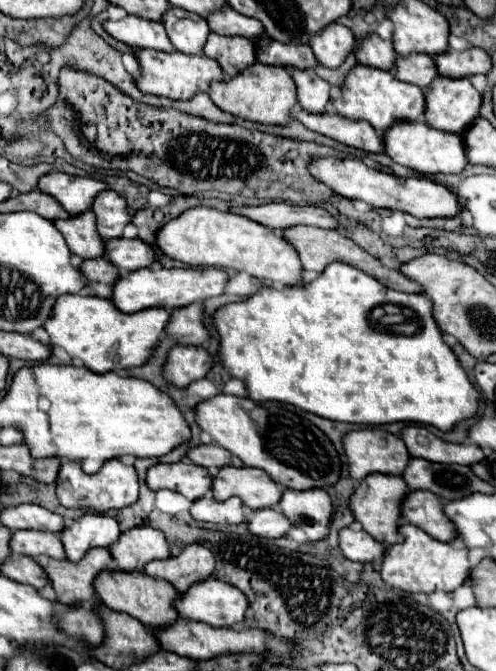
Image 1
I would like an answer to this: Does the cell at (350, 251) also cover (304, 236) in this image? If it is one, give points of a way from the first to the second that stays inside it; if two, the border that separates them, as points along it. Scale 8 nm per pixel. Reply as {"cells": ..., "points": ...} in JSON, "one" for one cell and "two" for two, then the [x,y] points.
{"cells":"one","points":[[327,242]]}

